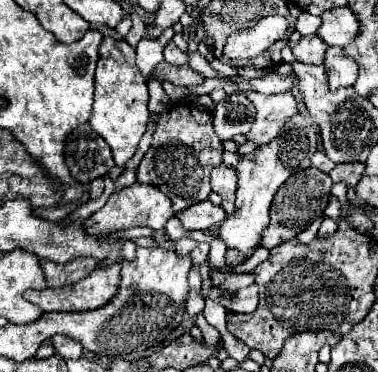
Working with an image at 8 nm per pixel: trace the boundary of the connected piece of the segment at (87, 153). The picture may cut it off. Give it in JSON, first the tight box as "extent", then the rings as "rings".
{"extent":[65,123,115,183],"rings":[[[83,123],[67,135],[65,163],[71,177],[79,183],[103,177],[115,165],[109,145],[91,129],[89,123]]]}

